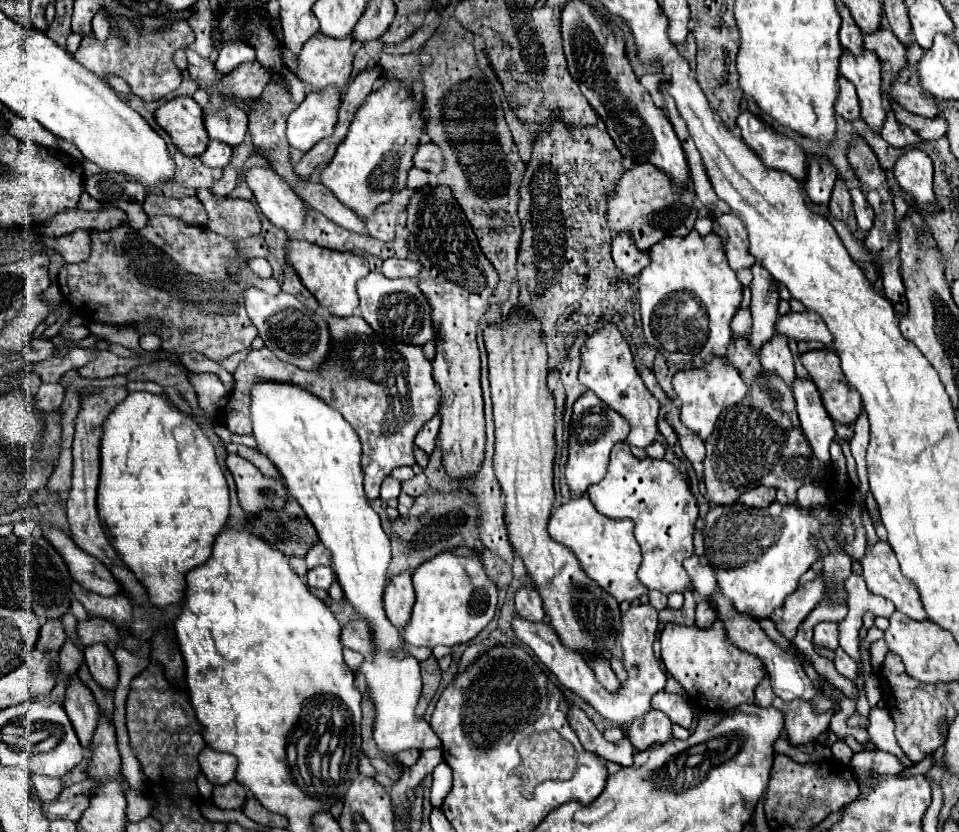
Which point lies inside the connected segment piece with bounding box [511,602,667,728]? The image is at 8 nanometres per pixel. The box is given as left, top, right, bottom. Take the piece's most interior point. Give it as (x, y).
(632, 701)

